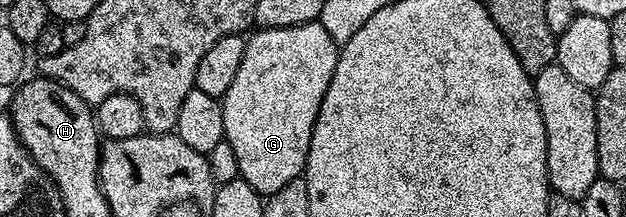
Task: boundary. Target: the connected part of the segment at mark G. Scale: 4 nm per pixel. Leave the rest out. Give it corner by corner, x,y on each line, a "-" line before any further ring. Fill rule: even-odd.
319,22
286,28
263,28
254,33
253,37
250,35
246,39
243,62
221,100
221,109
225,140
231,150
235,150
240,179
248,182
262,198
268,198
305,171
315,118
319,114
323,94
327,94
327,86
335,74
339,46

